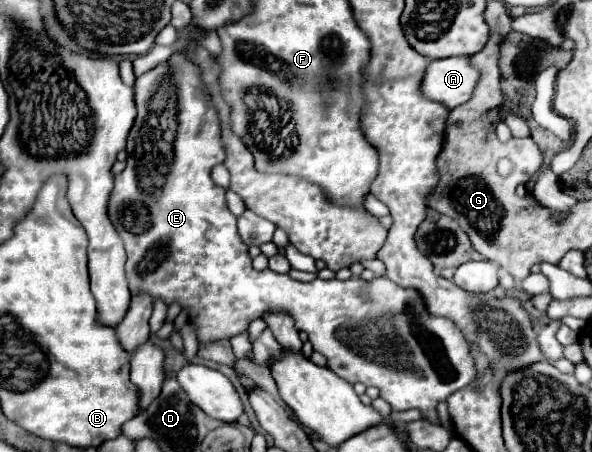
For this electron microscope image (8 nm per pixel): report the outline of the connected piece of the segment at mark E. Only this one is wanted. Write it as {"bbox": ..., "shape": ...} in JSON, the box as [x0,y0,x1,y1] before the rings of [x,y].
{"bbox":[108,54,474,424],"shape":[[[174,54],[168,60],[168,64],[160,64],[156,68],[152,68],[150,72],[142,74],[140,78],[136,78],[136,108],[138,108],[138,116],[136,116],[136,122],[134,122],[134,126],[130,130],[128,146],[126,146],[126,152],[128,152],[126,168],[124,168],[124,172],[120,172],[120,174],[114,176],[114,190],[112,190],[110,200],[108,200],[108,218],[116,226],[116,232],[120,234],[120,238],[124,242],[124,248],[126,248],[126,254],[128,254],[128,260],[126,260],[126,278],[128,278],[130,292],[132,294],[148,294],[152,300],[164,300],[168,306],[174,304],[174,302],[178,302],[184,310],[188,310],[188,322],[194,326],[196,338],[198,338],[200,344],[210,344],[210,342],[218,342],[218,340],[230,340],[234,336],[238,336],[238,334],[244,334],[244,332],[248,332],[250,322],[262,318],[266,312],[286,312],[286,314],[292,314],[292,318],[296,320],[296,330],[308,334],[308,340],[312,342],[314,350],[320,352],[320,354],[324,354],[328,358],[328,368],[332,372],[336,372],[340,378],[344,378],[350,384],[362,382],[364,386],[376,386],[382,392],[382,398],[392,406],[392,410],[418,408],[422,412],[424,420],[440,424],[438,416],[432,416],[432,413],[436,412],[438,402],[446,400],[450,394],[454,394],[456,390],[464,388],[474,378],[472,356],[470,356],[468,344],[466,344],[464,336],[460,334],[460,330],[450,320],[446,320],[446,318],[432,318],[426,312],[424,302],[422,302],[422,298],[418,296],[416,290],[400,288],[398,284],[394,284],[388,278],[374,278],[372,282],[354,280],[354,278],[350,278],[346,282],[340,282],[336,278],[334,280],[320,280],[320,278],[316,278],[316,280],[304,284],[304,282],[292,280],[288,274],[276,274],[272,270],[262,270],[262,272],[254,270],[252,268],[252,260],[248,256],[248,248],[244,246],[244,242],[238,236],[236,216],[232,216],[230,210],[228,210],[228,206],[226,206],[226,200],[224,200],[226,190],[220,188],[220,186],[216,186],[212,182],[212,178],[210,178],[212,166],[216,166],[216,164],[220,164],[224,160],[224,146],[222,146],[222,140],[220,140],[220,124],[218,124],[216,108],[214,108],[214,104],[210,100],[208,90],[200,82],[200,74],[198,74],[196,66],[192,66],[192,62],[188,62],[182,54]]]}

